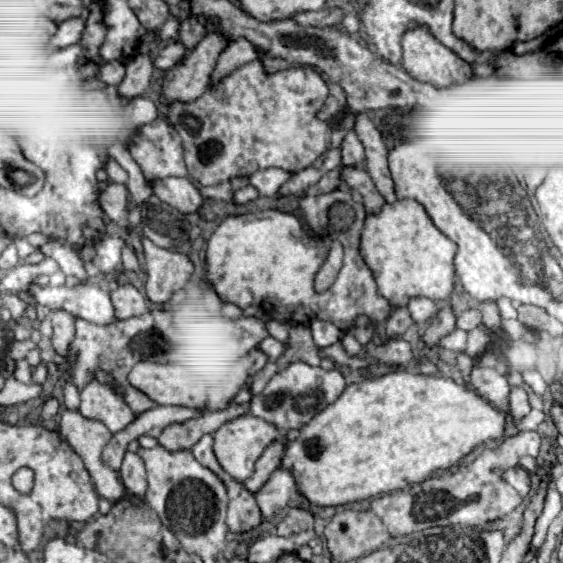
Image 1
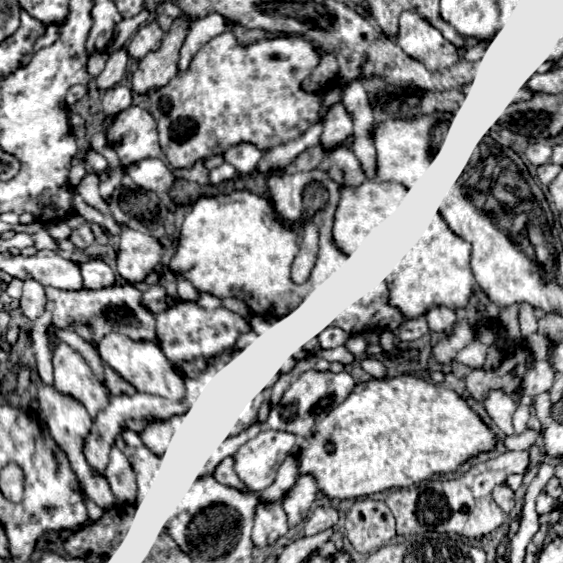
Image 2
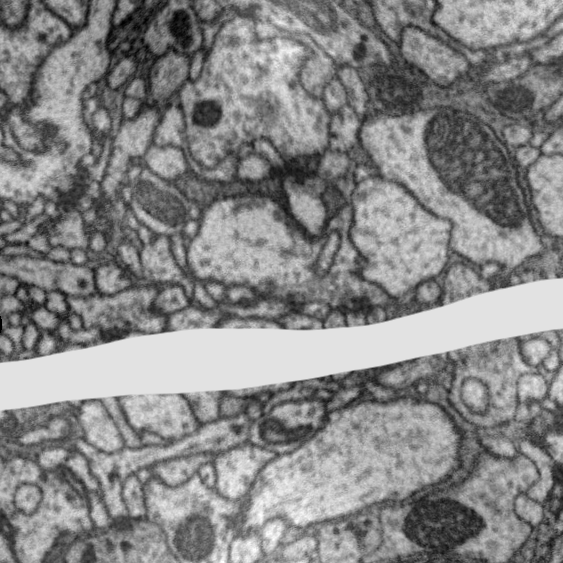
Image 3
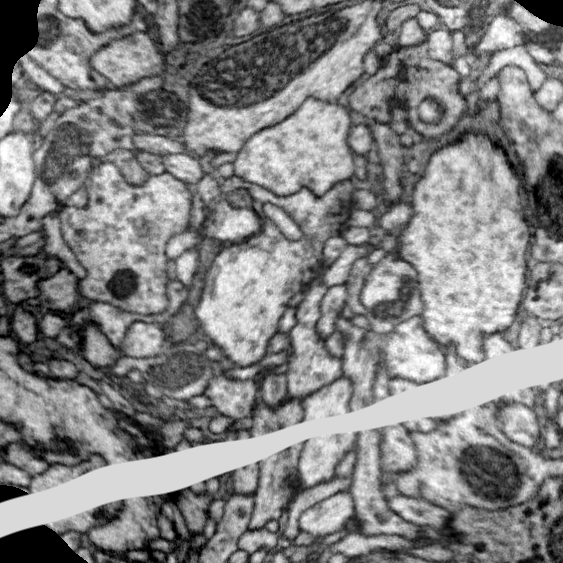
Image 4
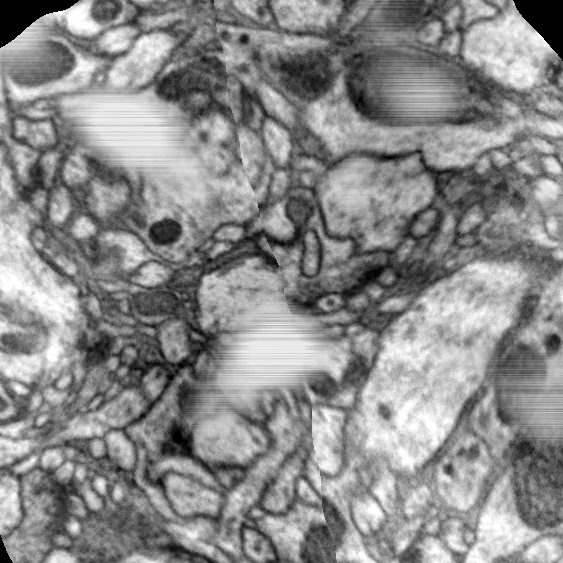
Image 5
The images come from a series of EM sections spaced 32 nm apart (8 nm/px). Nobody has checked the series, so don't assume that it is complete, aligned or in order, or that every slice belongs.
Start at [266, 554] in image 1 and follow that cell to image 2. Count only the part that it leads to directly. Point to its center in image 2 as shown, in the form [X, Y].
[297, 551]

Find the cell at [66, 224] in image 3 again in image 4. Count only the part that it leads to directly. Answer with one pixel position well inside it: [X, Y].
[195, 509]

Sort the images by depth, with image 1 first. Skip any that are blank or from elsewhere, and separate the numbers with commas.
1, 2, 5, 4, 3

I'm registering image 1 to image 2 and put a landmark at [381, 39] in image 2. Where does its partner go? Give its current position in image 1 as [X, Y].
[383, 66]

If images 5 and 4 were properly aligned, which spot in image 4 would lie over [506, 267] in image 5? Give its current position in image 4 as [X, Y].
[466, 138]

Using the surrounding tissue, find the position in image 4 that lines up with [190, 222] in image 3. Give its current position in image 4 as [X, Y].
[209, 353]

